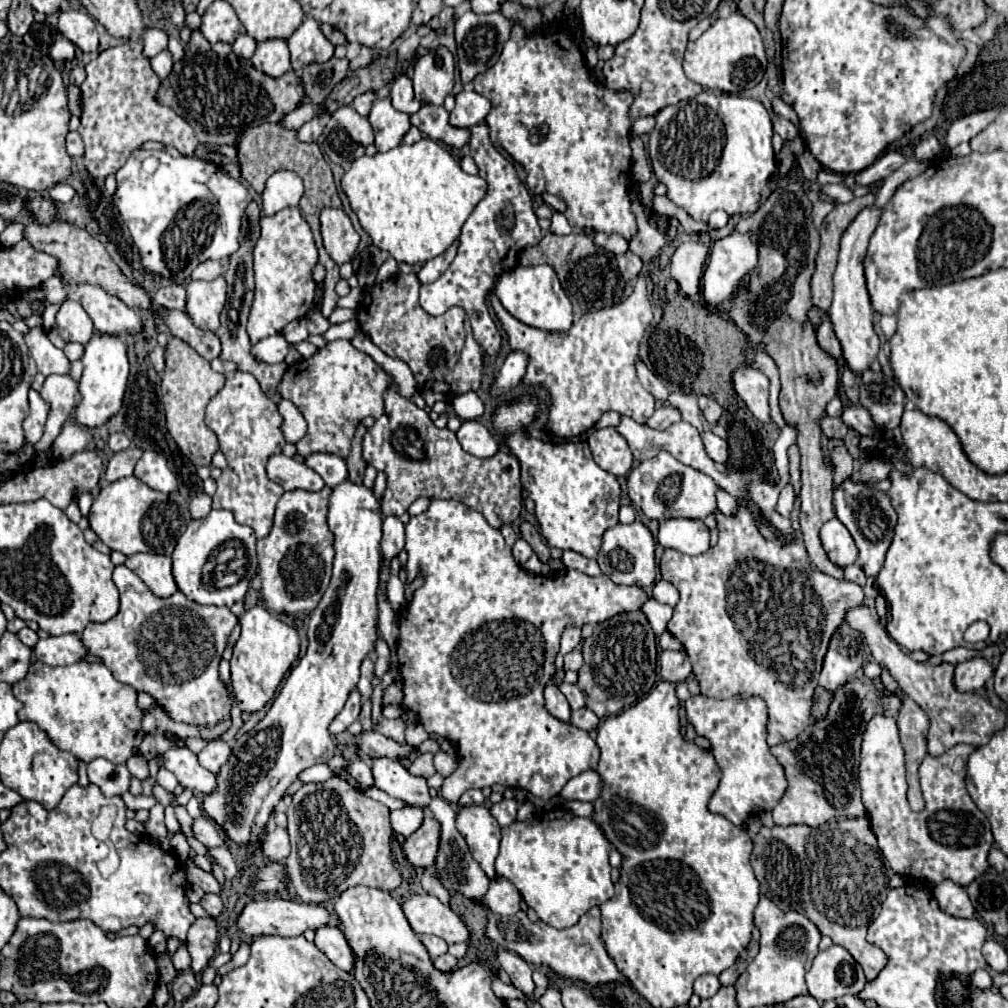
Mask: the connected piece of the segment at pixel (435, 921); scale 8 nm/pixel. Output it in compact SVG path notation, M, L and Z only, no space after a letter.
M415 894L401 906L417 934L435 934L449 946L469 942L469 930L465 922L447 904L439 902L439 898L431 898L429 894Z

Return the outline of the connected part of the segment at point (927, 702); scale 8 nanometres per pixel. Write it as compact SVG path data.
M861 604L855 608L847 608L845 622L865 636L865 642L867 642L873 658L891 672L891 676L901 684L903 692L909 694L923 708L923 712L929 716L931 728L929 728L927 740L929 740L929 754L931 756L939 756L961 742L981 746L997 730L1001 730L1005 726L1007 714L1001 708L995 708L989 700L985 700L973 692L959 692L955 688L955 682L953 682L953 668L955 666L953 664L941 662L937 666L931 666L931 664L923 664L923 662L915 662L887 634L887 630L881 626L881 622L873 618L873 614L867 606Z

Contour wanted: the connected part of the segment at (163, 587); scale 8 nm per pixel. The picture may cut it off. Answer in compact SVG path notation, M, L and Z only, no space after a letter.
M133 554L127 558L125 566L133 570L149 586L149 590L159 598L167 598L179 590L171 572L169 556Z

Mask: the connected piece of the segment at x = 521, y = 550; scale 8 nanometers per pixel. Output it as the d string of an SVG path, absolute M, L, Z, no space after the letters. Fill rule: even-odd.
M519 538L512 548L512 555L519 565L523 565L530 558L532 553L532 548L522 538Z

